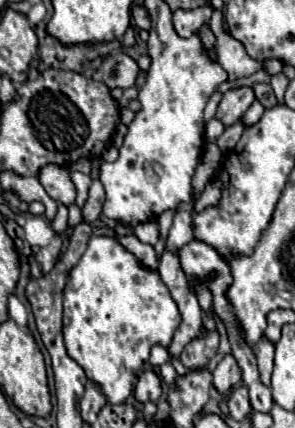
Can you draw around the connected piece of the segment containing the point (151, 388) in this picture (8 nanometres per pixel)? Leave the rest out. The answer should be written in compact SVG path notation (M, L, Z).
M145 370L139 376L139 382L135 386L135 398L139 402L155 402L161 396L161 380L153 370Z

